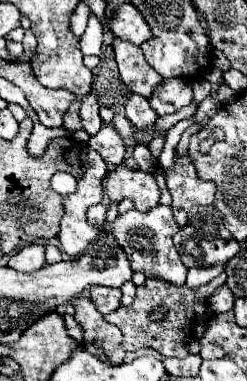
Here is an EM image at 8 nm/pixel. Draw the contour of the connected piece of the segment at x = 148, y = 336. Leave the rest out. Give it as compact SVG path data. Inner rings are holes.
M222 272L218 278L214 278L212 282L192 290L186 284L182 286L174 286L168 284L160 278L146 278L146 282L142 286L136 288L136 298L134 302L124 308L120 306L118 310L110 312L104 316L104 320L108 320L110 324L118 326L122 332L122 348L126 348L126 352L132 350L140 350L140 348L152 348L156 352L160 352L162 356L176 356L176 358L184 358L188 356L188 342L192 338L194 332L194 324L198 318L194 318L194 302L198 302L198 298L210 298L210 294L220 288L226 282L226 272ZM154 306L168 306L168 316L162 322L150 322L148 314Z

